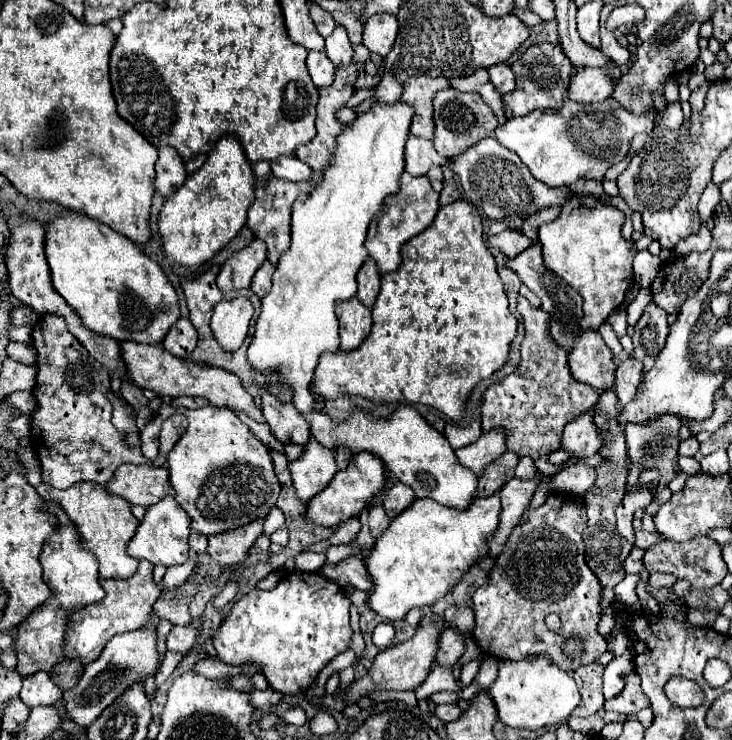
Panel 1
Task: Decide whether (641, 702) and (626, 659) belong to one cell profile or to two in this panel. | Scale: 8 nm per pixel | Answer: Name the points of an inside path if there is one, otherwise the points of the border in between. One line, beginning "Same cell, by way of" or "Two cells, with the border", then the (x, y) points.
Two cells, with the border (606, 699), (611, 699), (615, 696), (618, 696), (625, 687), (625, 680), (627, 674), (630, 674), (631, 672), (635, 671)

